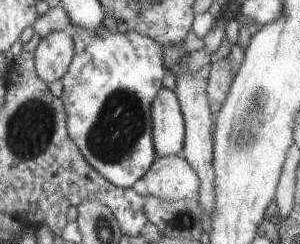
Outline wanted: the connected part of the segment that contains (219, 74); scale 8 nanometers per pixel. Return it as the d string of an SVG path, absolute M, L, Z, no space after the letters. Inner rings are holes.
M226 60L212 64L212 73L208 80L208 95L212 103L212 111L219 112L224 108L233 83L240 73L240 67L231 67Z

